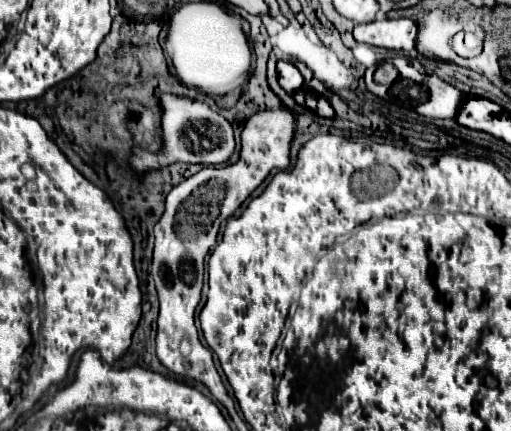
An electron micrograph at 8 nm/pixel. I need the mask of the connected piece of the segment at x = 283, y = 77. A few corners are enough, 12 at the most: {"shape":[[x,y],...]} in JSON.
{"shape":[[288,61],[278,63],[278,81],[288,93],[304,85],[302,73]]}

